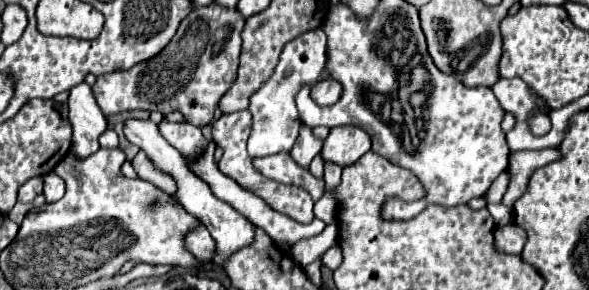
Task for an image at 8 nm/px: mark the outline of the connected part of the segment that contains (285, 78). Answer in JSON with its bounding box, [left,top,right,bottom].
[247,28,327,158]

